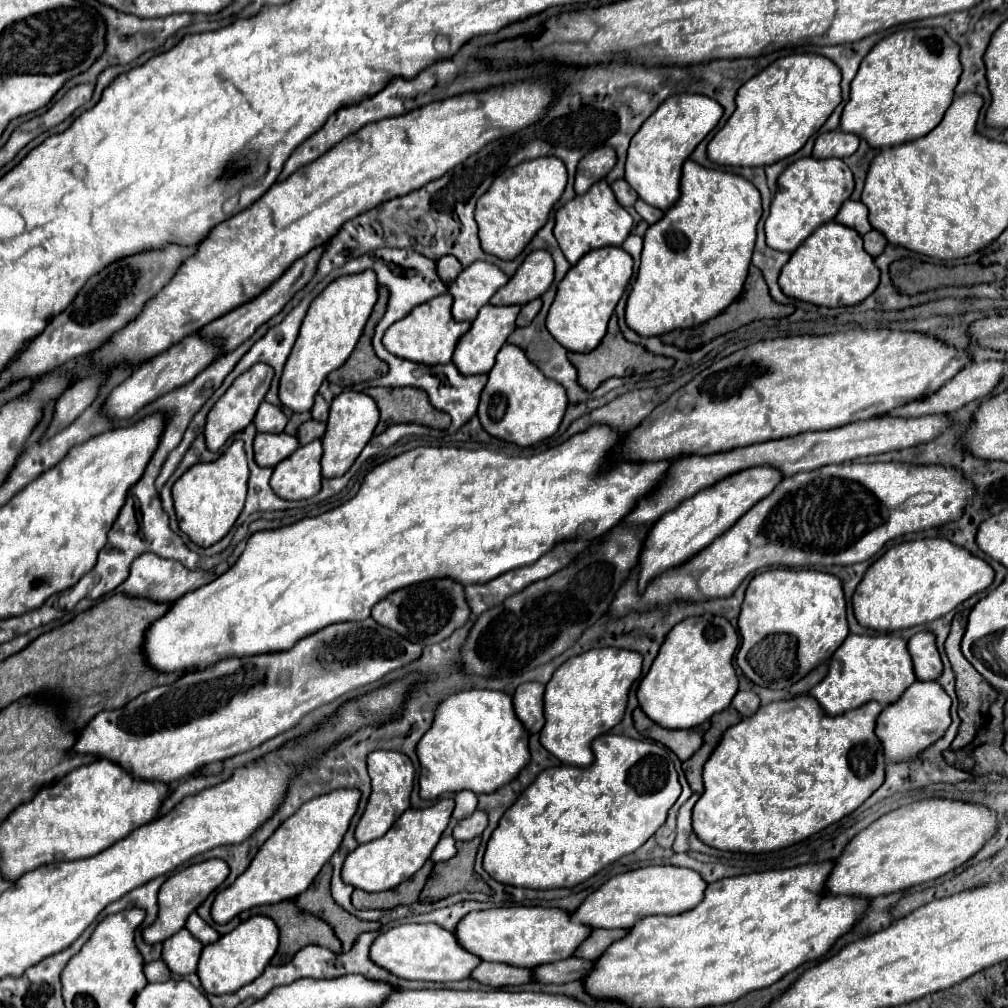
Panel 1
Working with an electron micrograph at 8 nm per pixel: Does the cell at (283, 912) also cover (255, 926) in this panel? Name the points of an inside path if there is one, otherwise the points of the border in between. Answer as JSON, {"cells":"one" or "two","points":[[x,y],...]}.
{"cells":"two","points":[[266,917],[273,919],[274,923],[276,923],[280,930],[278,952],[274,955],[274,957],[272,957],[270,964]]}

